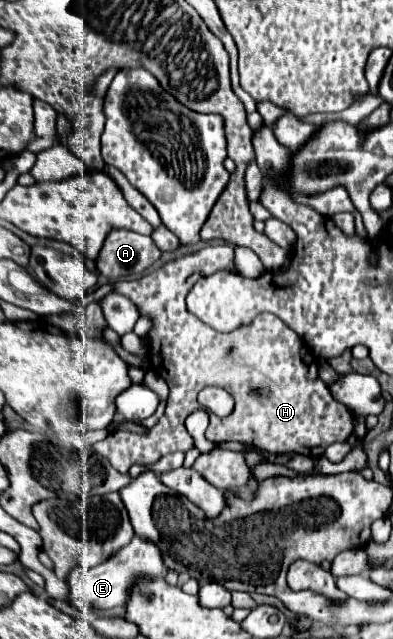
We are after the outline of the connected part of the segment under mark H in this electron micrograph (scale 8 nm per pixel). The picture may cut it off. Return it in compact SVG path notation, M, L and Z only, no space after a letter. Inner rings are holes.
M213 245L203 247L197 253L179 257L175 261L165 263L161 269L137 279L137 281L113 281L111 293L119 293L129 297L141 317L151 319L151 329L147 333L149 339L149 359L151 369L161 375L169 385L169 401L165 407L165 419L159 419L157 425L147 435L133 435L123 431L113 431L103 441L95 443L93 449L101 457L109 459L109 463L119 471L127 473L131 465L149 465L161 459L167 453L173 451L187 451L193 447L191 435L185 429L185 417L199 409L197 393L207 385L217 385L229 391L235 397L235 409L227 417L209 415L211 423L205 433L209 441L243 441L255 445L255 449L269 451L269 453L285 453L293 451L299 455L309 455L313 459L323 457L325 449L333 443L345 443L353 433L353 421L355 417L349 413L345 405L337 405L337 401L331 397L327 385L319 377L319 365L317 357L305 360L299 353L299 337L273 313L259 313L251 325L241 327L231 333L219 333L199 321L195 315L187 313L185 297L189 289L195 285L195 281L207 273L215 273L219 269L225 269L229 265L235 265L235 251L231 245Z

